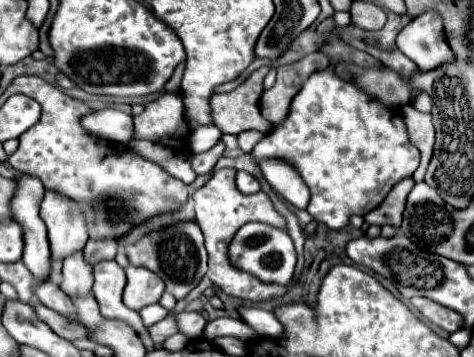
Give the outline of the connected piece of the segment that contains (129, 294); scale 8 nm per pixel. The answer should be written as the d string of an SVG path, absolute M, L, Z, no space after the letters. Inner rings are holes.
M129 265L125 271L127 271L127 287L123 293L123 303L129 309L141 311L145 305L157 303L161 299L165 283L157 273L135 265Z

